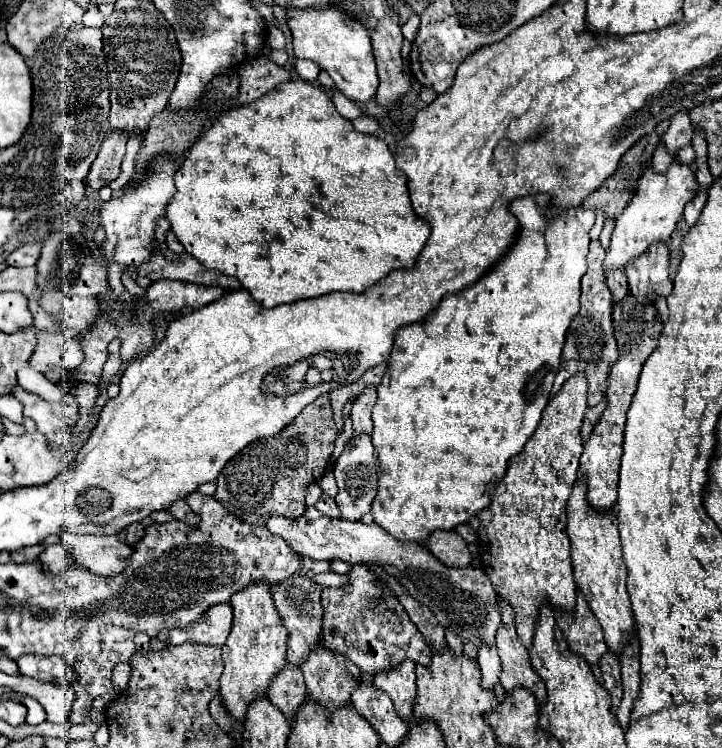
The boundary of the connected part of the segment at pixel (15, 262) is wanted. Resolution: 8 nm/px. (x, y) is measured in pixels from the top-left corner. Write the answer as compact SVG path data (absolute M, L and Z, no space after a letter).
M32 243L32 245L22 245L16 251L12 251L12 267L30 267L38 261L42 243Z

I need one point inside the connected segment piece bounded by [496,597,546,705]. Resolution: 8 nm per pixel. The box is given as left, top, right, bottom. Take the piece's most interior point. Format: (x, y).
(516, 670)

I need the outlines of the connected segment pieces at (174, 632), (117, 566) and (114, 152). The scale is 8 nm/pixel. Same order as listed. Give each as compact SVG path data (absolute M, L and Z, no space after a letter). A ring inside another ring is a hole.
M228 603L212 605L206 613L190 625L190 629L164 629L158 633L158 641L168 645L180 645L184 641L208 643L222 647L232 629L232 609Z
M64 533L62 543L72 553L74 563L98 573L100 577L114 577L126 569L132 559L132 547L122 543L118 537L98 535L72 535Z
M114 131L106 137L88 173L88 185L92 189L100 189L120 175L120 163L126 153L126 141L128 137L122 137L122 133L114 133Z

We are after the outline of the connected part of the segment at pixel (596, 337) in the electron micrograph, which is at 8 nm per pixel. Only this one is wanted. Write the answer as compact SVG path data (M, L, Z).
M598 239L590 241L588 273L582 277L582 297L580 297L582 309L574 317L574 321L566 333L566 343L562 349L562 365L560 365L560 371L558 371L554 387L552 387L552 395L554 395L568 377L572 377L574 373L584 373L586 381L588 381L588 405L590 407L598 405L604 399L610 367L618 359L618 345L614 339L612 317L610 317L612 315L612 293L606 287L604 269L602 269L604 257L606 257L606 251L600 245L600 241Z

